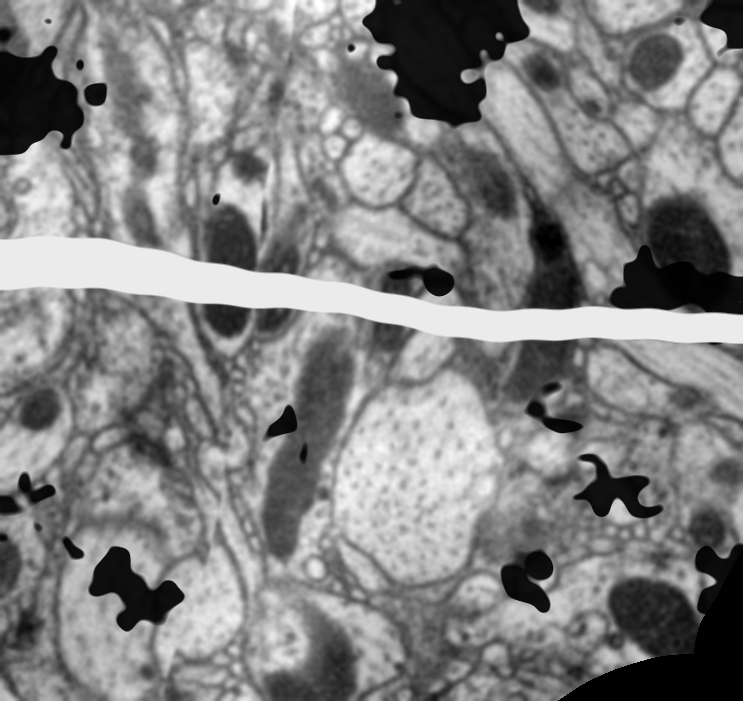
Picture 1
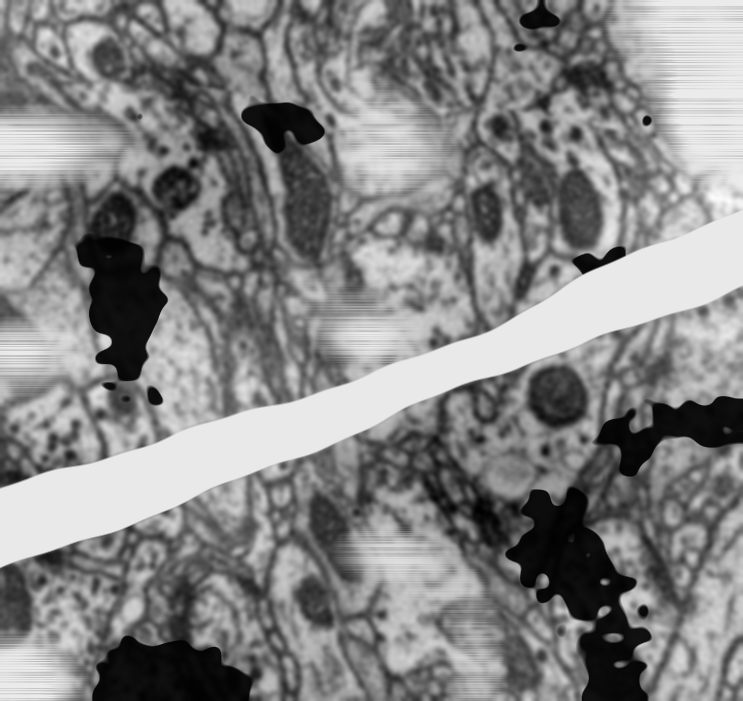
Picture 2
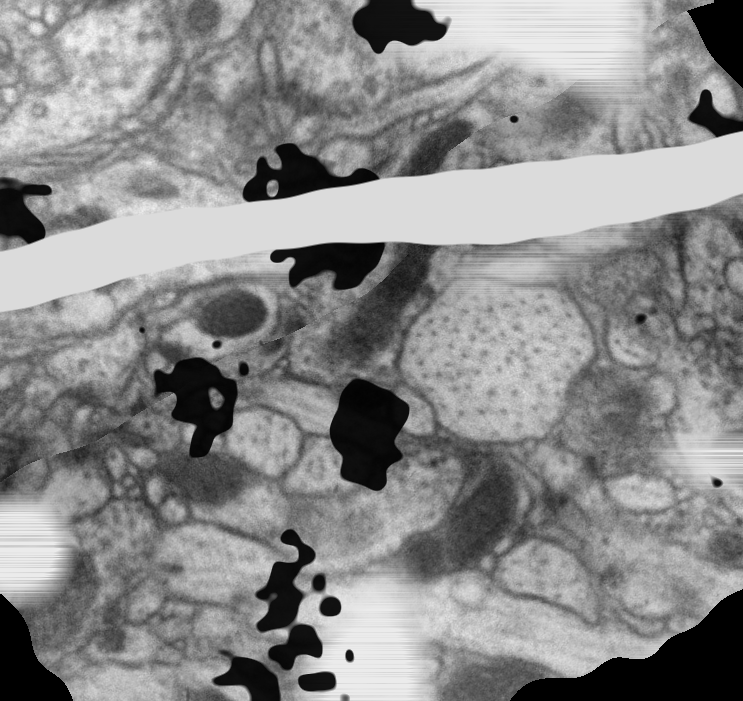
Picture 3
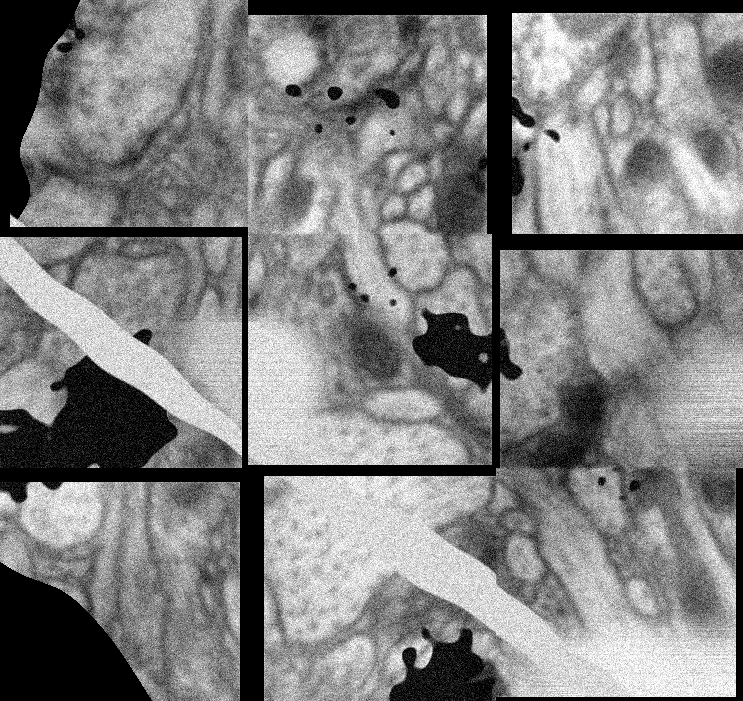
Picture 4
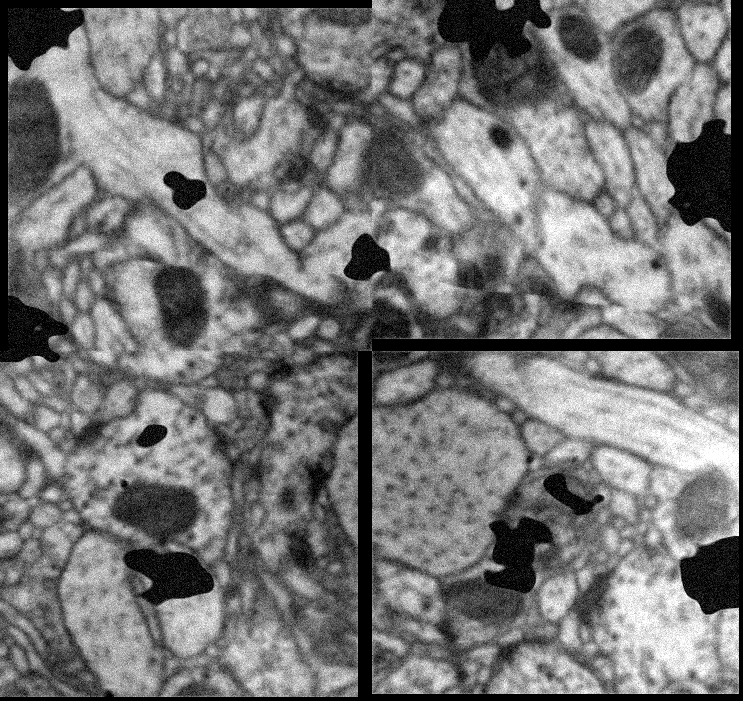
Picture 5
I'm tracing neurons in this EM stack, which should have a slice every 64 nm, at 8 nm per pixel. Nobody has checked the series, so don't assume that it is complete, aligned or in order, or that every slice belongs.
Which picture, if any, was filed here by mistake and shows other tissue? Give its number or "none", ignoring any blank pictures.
2

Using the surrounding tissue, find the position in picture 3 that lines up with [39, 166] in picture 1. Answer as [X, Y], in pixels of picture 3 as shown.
[32, 132]

